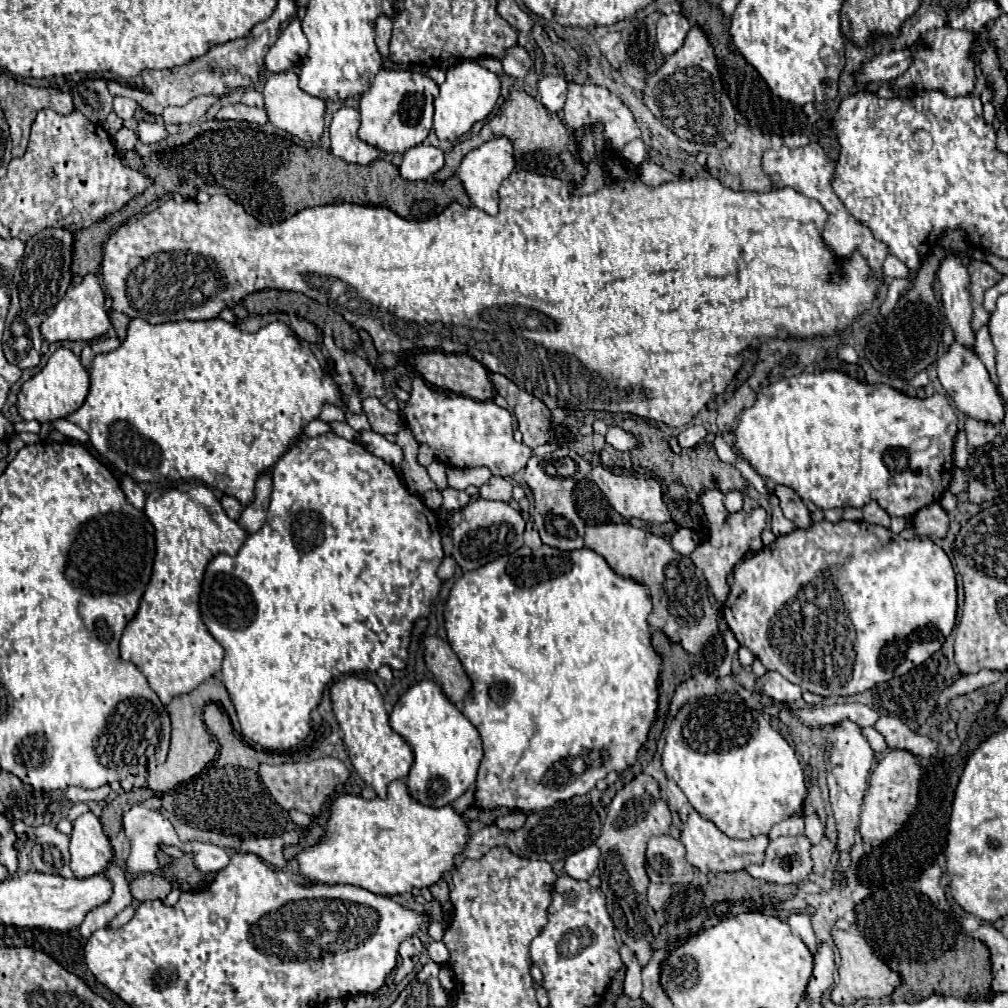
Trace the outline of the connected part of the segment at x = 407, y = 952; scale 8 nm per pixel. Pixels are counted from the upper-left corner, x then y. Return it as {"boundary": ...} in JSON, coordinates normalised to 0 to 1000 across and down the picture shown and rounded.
{"boundary":[[[414,930],[402,932],[398,936],[398,939],[396,939],[396,947],[398,949],[412,949],[412,947],[416,947],[416,943],[418,943],[418,934]]]}

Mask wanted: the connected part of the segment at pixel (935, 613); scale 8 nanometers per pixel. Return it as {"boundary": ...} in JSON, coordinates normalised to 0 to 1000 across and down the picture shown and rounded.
{"boundary":[[[813,517],[807,519],[801,525],[789,525],[783,531],[771,533],[769,539],[757,543],[753,549],[747,553],[741,553],[735,557],[735,561],[729,564],[729,580],[725,582],[725,588],[717,600],[717,610],[725,626],[729,628],[733,640],[741,642],[763,666],[771,666],[779,670],[785,678],[791,678],[797,686],[805,686],[814,691],[840,691],[840,689],[850,689],[860,684],[866,684],[872,678],[884,676],[886,672],[894,672],[900,666],[912,662],[918,658],[928,646],[934,644],[938,638],[938,632],[943,628],[947,620],[947,608],[949,608],[949,578],[947,578],[947,566],[934,543],[930,543],[922,535],[906,535],[898,537],[886,527],[864,521],[864,519],[846,519],[846,517],[832,517],[832,519],[822,519],[822,517]]]}

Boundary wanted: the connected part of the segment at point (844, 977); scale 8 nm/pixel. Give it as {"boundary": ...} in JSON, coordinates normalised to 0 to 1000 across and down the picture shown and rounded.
{"boundary":[[[826,924],[826,934],[830,936],[834,957],[832,957],[832,977],[824,983],[824,993],[830,997],[846,997],[850,991],[876,991],[882,989],[894,975],[894,967],[884,963],[882,957],[868,947],[868,939],[854,926]]]}

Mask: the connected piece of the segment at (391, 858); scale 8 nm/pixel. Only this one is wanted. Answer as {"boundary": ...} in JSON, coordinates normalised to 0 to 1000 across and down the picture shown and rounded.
{"boundary":[[[390,775],[386,779],[384,793],[360,793],[354,789],[338,789],[328,799],[324,828],[316,838],[303,842],[295,848],[299,868],[307,874],[320,876],[346,876],[360,880],[374,888],[400,888],[410,880],[428,880],[432,878],[443,864],[449,862],[449,850],[461,842],[465,834],[465,818],[459,809],[451,805],[449,799],[441,801],[426,801],[412,795],[404,783],[402,775]]]}

